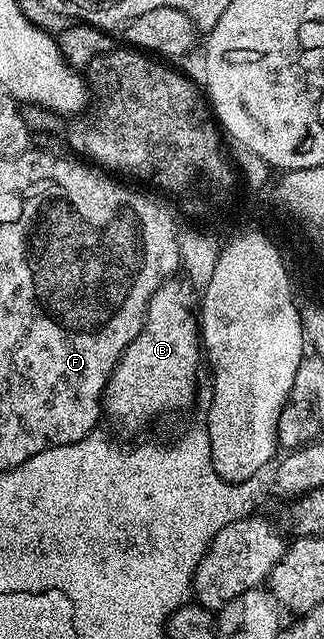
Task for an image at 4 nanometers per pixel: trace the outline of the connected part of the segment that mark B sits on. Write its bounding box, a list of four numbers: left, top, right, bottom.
[103,279,201,433]

